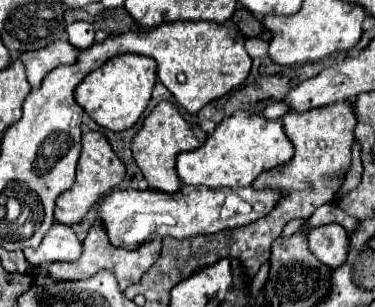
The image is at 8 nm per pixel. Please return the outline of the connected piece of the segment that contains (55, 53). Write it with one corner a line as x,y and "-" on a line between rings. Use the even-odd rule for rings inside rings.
55,41
43,49
23,53
21,61
27,71
27,81
33,89
39,89
41,81
57,65
73,65
79,57
79,51
69,41

